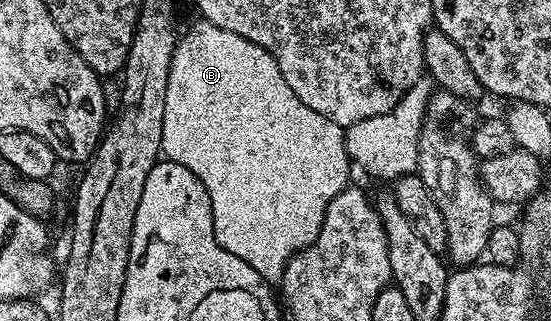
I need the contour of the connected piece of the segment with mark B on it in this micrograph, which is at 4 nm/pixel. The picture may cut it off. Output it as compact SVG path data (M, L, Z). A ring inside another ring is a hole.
M199 22L188 33L179 37L176 49L170 62L168 89L166 90L166 114L162 122L161 153L167 159L178 162L178 166L186 166L190 174L194 174L206 186L206 194L210 194L212 213L214 214L214 234L218 242L230 254L242 258L246 266L254 266L258 274L269 282L278 282L284 273L284 266L295 252L301 252L306 246L318 238L318 230L322 230L322 218L326 214L326 206L334 202L334 198L343 188L349 187L348 166L350 159L344 141L345 129L334 122L322 118L322 114L314 114L310 106L298 102L298 94L286 86L286 78L282 78L282 70L278 70L278 62L262 46L242 38L238 34L230 34L230 30L222 30L222 26L214 26L207 22Z

